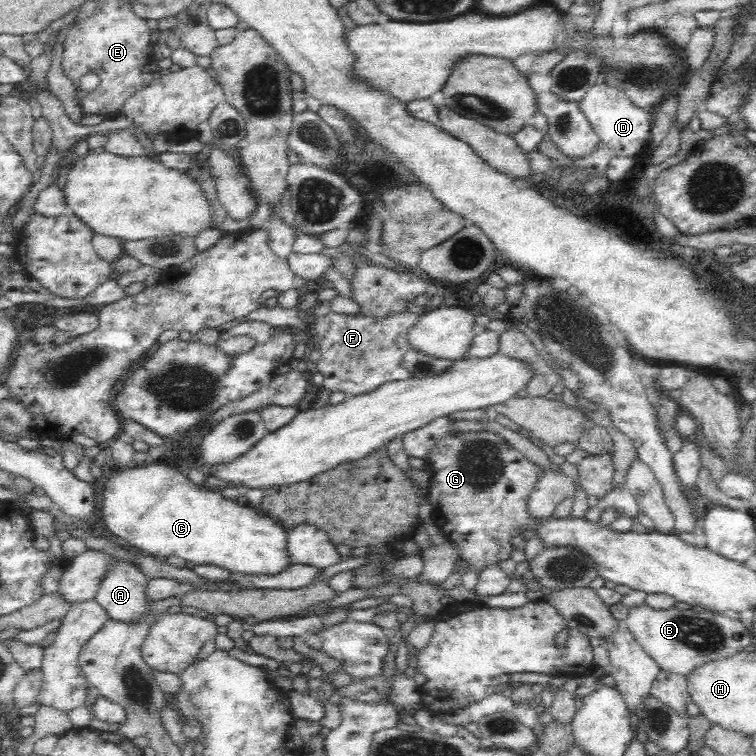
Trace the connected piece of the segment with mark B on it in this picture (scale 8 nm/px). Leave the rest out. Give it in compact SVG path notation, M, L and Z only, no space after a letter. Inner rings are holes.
M641 605L629 610L624 623L659 669L684 678L703 664L742 652L746 646L750 646L753 636L753 631L746 628L742 621L738 622L738 619L695 608L658 610Z

